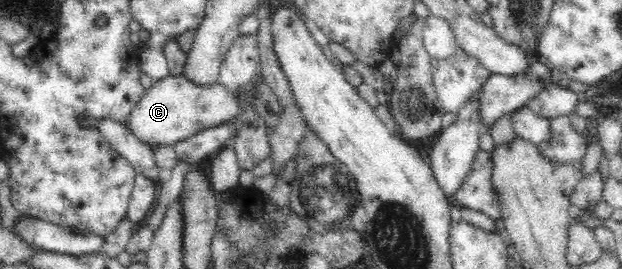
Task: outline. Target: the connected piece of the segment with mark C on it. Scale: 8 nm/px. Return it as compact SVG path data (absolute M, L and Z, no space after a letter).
M168 74L156 80L146 90L126 119L126 126L136 138L148 145L174 145L202 129L216 127L221 123L230 123L244 111L244 103L218 81L210 87L202 87L182 75Z

